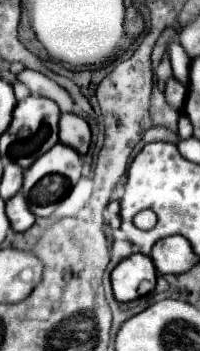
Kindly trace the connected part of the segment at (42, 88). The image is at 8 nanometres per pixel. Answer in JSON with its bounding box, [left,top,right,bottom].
[17,70,73,112]

